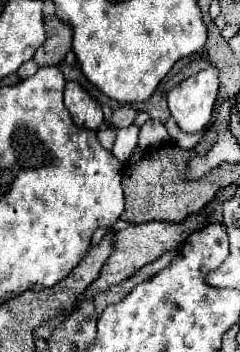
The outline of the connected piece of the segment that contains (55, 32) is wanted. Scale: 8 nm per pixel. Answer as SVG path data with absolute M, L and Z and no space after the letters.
M57 17L45 19L45 27L47 27L47 41L37 49L33 59L41 67L59 65L65 59L67 51L71 49L71 27L59 21Z

